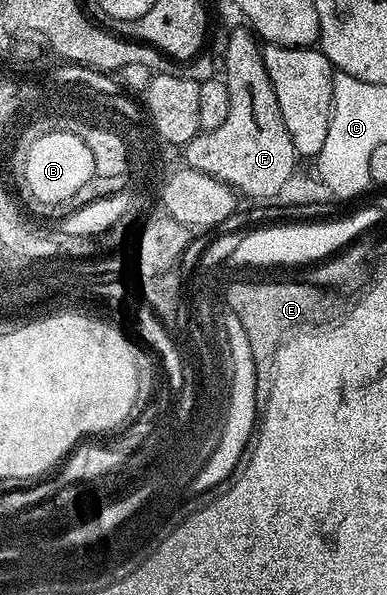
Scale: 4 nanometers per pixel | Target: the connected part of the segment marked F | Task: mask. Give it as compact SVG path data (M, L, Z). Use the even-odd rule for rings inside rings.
M245 26L238 27L227 34L223 57L223 72L228 85L228 121L220 125L220 129L204 131L185 144L185 166L200 173L207 174L234 189L239 196L247 195L254 201L270 201L280 193L283 184L287 183L296 170L296 152L292 145L292 137L288 137L288 129L284 125L284 117L280 113L280 105L276 101L276 89L272 89L272 81L268 77L268 69L264 69L262 47L253 30Z

